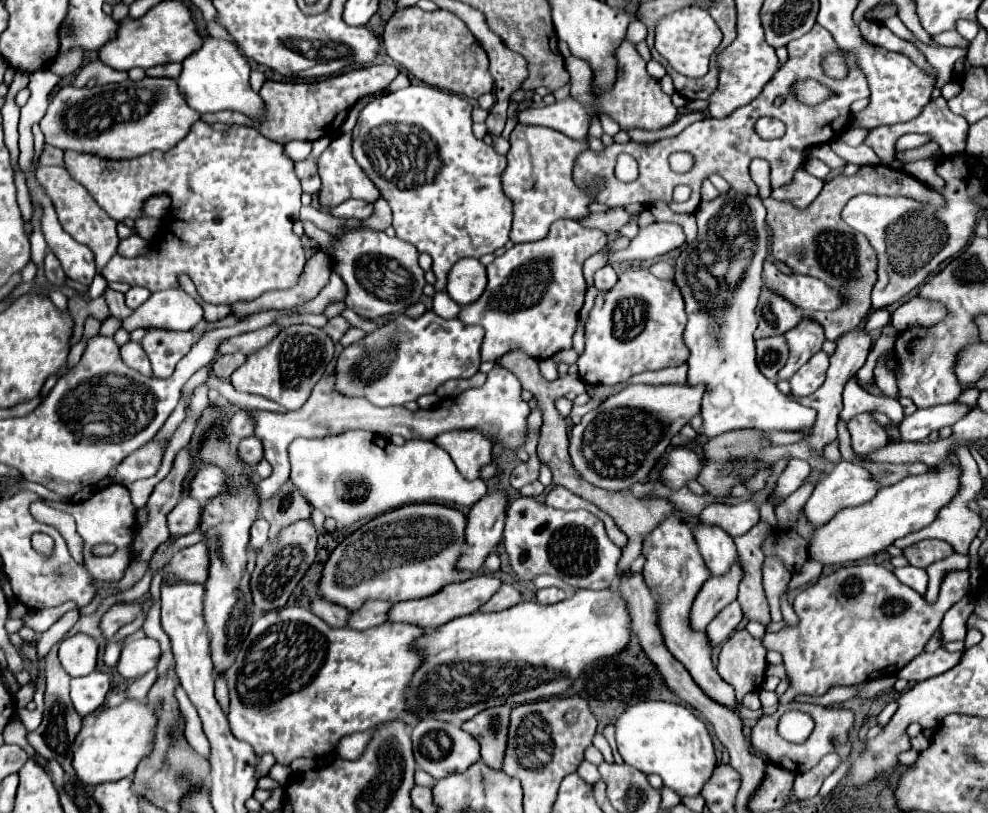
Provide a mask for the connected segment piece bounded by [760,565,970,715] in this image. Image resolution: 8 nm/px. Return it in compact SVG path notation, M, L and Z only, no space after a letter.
M846 565L826 577L820 577L812 587L804 589L794 599L794 611L800 617L798 627L784 627L778 633L766 633L762 637L766 649L782 653L784 667L790 677L790 687L780 697L778 705L761 707L760 710L764 715L771 715L779 705L786 705L796 695L822 697L832 685L856 685L864 683L866 679L872 681L896 675L916 655L924 653L928 641L940 629L944 613L968 593L968 587L968 571L952 571L944 577L936 603L928 603L920 593L908 585L902 585L896 575L882 565Z

